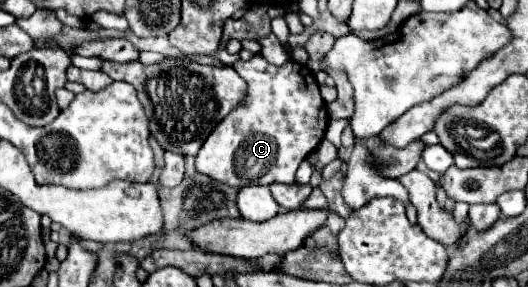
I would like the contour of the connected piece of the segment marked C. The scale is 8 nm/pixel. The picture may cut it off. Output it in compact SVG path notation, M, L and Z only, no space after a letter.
M260 53L254 55L250 61L238 59L232 67L246 81L246 97L208 135L196 155L196 169L234 189L242 189L246 185L270 185L274 181L292 183L298 165L320 145L330 121L314 73L310 69L304 69L306 65L292 61L286 61L280 67L270 65Z

